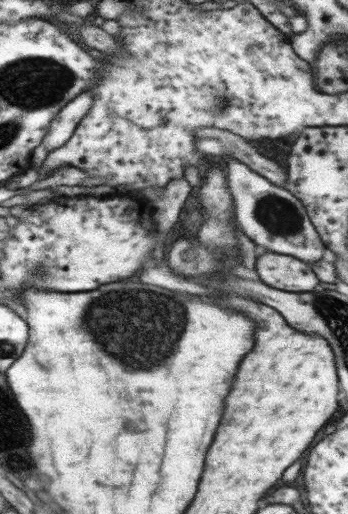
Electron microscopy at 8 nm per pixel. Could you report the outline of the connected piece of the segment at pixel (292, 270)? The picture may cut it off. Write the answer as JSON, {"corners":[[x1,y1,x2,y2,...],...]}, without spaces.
{"corners":[[265,251,256,263,259,279,263,283,269,283,269,287,301,293,311,291,319,283,307,263,289,255]]}

